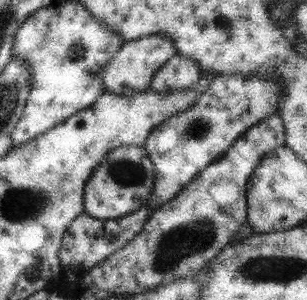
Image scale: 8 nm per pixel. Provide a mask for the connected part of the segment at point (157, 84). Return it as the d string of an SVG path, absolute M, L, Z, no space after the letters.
M174 54L153 73L149 87L152 93L160 95L187 90L196 85L199 72L199 65L193 59Z

